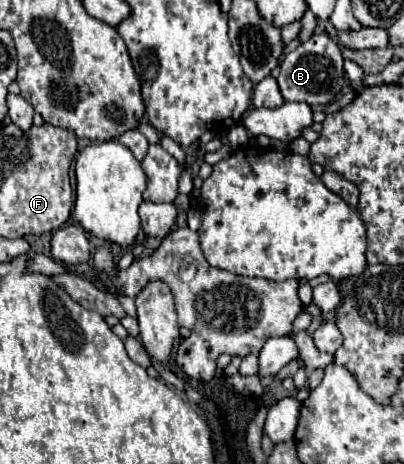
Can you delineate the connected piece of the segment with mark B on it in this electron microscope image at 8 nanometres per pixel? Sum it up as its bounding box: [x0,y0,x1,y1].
[275,34,343,106]

